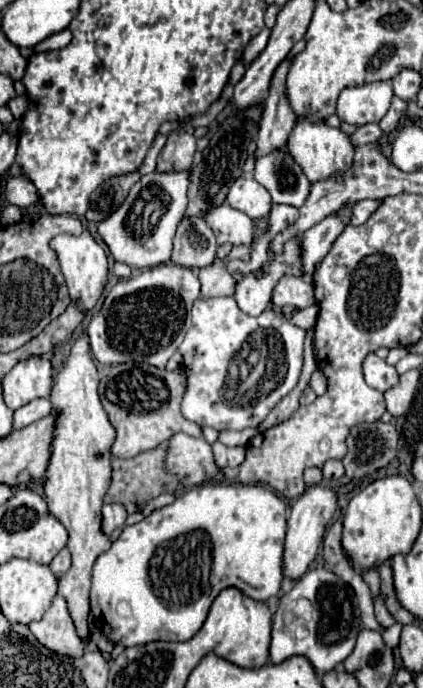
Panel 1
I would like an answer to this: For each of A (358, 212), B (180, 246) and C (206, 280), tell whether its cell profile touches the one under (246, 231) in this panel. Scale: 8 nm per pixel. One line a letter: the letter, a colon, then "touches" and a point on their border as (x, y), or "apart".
A: apart
B: touches (210, 229)
C: touches (228, 242)

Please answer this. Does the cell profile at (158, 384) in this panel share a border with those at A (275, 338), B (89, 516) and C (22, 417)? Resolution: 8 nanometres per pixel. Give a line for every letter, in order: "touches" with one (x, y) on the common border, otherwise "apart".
A: touches (181, 401)
B: touches (106, 413)
C: apart

